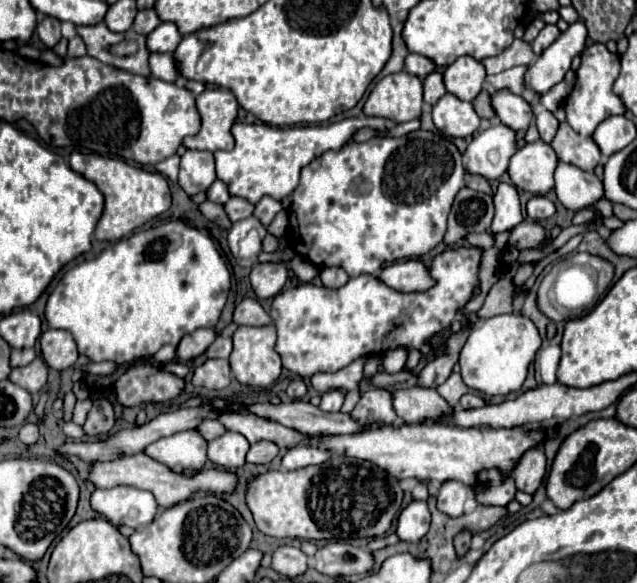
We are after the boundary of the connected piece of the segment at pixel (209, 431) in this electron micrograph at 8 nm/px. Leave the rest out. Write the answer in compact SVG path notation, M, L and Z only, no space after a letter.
M205 420L205 422L199 426L199 432L205 436L205 440L213 440L213 438L225 434L227 428L225 428L219 420Z

